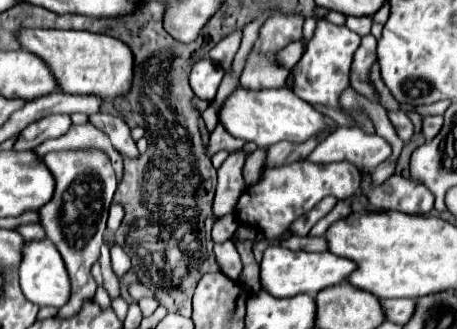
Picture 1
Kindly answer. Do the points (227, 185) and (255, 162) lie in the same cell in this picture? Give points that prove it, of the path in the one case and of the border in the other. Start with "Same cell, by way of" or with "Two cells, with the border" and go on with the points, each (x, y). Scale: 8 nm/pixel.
Two cells, with the border (245, 187), (244, 179), (242, 176), (242, 170), (245, 159), (247, 158), (247, 153)

